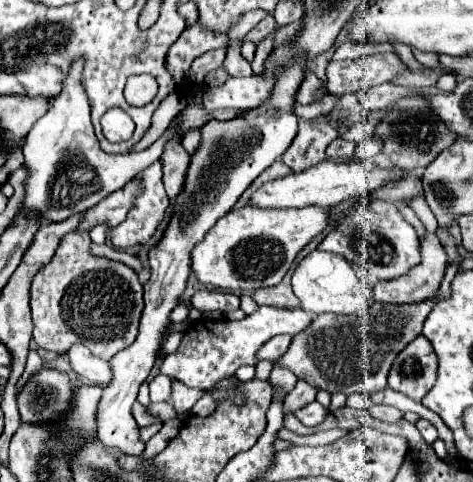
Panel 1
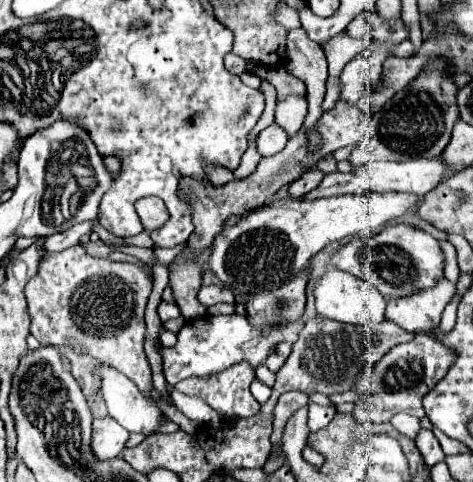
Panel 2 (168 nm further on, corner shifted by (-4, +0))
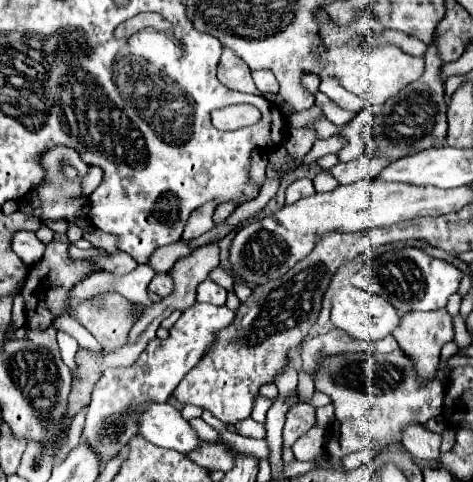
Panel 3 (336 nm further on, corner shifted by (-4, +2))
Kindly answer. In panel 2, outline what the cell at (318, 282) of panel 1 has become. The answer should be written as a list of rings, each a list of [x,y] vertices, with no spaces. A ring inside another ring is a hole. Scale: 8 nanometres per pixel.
[[[329,268],[323,280],[315,288],[315,304],[317,304],[319,316],[323,318],[367,328],[371,324],[381,324],[385,320],[387,300],[373,286],[367,286],[361,278],[355,278],[353,274],[347,274],[337,268]]]

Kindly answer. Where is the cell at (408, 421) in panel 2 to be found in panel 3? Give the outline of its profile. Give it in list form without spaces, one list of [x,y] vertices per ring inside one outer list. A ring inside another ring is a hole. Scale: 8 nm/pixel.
[[[411,424],[403,428],[403,446],[415,456],[423,460],[437,460],[439,456],[441,436],[427,430],[421,424]]]

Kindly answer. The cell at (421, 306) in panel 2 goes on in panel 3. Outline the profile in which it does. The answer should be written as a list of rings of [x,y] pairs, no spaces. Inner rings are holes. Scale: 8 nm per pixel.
[[[441,308],[441,312],[407,312],[399,320],[399,328],[395,328],[393,336],[397,338],[401,350],[409,354],[415,362],[417,374],[423,382],[435,376],[435,366],[439,362],[439,352],[441,346],[449,340],[453,340],[453,324],[451,324],[451,314]]]

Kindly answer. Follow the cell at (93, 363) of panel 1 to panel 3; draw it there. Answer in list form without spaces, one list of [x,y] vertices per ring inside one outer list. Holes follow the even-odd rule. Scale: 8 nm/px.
[[[151,402],[139,414],[137,434],[161,448],[171,448],[181,454],[195,450],[201,440],[191,430],[189,422],[169,402]]]

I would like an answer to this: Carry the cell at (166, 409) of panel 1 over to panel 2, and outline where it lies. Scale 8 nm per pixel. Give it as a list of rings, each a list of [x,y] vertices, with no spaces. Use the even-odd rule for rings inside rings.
[[[79,244],[61,252],[43,254],[43,258],[47,258],[47,268],[39,268],[35,278],[32,278],[25,287],[25,297],[31,317],[30,333],[43,346],[53,344],[57,348],[61,346],[67,348],[69,338],[77,340],[87,348],[87,354],[91,358],[109,362],[113,368],[129,376],[143,390],[143,394],[149,394],[153,384],[151,384],[151,370],[143,352],[143,334],[145,334],[143,312],[153,288],[151,276],[139,264],[93,258]]]

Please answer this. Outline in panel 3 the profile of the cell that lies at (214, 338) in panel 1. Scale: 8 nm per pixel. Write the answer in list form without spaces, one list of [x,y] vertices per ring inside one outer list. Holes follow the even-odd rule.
[[[193,304],[181,314],[171,328],[167,340],[151,340],[137,362],[129,368],[107,368],[91,392],[91,404],[85,420],[83,438],[99,452],[103,464],[125,450],[127,442],[137,434],[137,416],[147,400],[167,402],[183,376],[215,346],[217,332],[233,322],[233,312],[225,306]]]

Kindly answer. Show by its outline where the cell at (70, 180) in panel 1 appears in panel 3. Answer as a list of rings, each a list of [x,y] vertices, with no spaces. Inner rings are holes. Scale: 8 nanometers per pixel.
[[[67,146],[49,148],[49,152],[39,156],[39,164],[43,166],[45,176],[43,176],[41,184],[37,184],[35,190],[31,190],[27,194],[27,198],[19,202],[19,212],[27,214],[27,216],[37,216],[41,222],[45,222],[45,220],[49,220],[49,222],[65,220],[65,222],[71,222],[71,224],[83,228],[83,230],[89,228],[91,226],[91,222],[87,220],[87,200],[89,198],[83,194],[83,188],[81,188],[81,180],[89,172],[89,164],[83,164],[79,152],[75,152],[73,148],[67,148]],[[65,166],[77,168],[79,174],[77,174],[75,180],[65,178],[65,174],[63,174]]]

